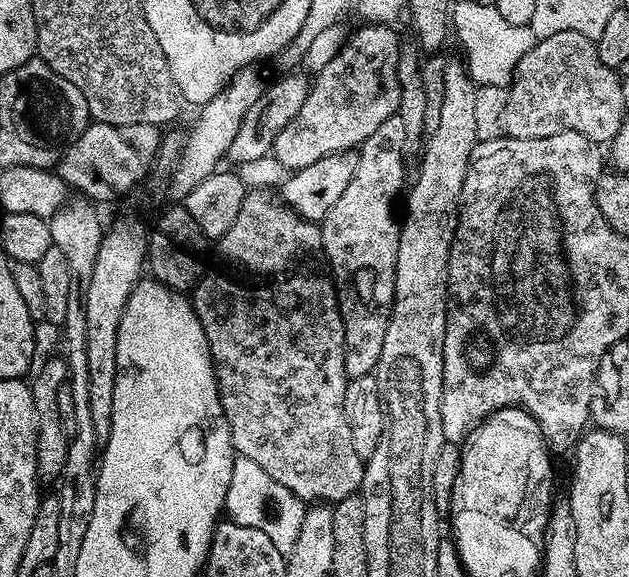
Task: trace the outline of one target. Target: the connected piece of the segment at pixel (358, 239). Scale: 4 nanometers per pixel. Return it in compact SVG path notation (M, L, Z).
M394 115L389 117L389 121L385 121L381 126L373 132L373 137L369 137L358 148L357 154L357 173L353 173L353 181L349 181L348 187L345 188L345 193L341 193L341 197L333 205L333 209L329 209L329 213L325 213L325 217L321 221L323 229L323 255L325 256L326 266L329 268L329 274L334 282L335 289L339 293L339 312L343 318L345 325L345 369L347 370L348 380L356 379L357 377L365 377L372 374L377 365L377 361L381 357L381 349L385 346L385 329L389 325L389 317L391 316L391 306L395 300L395 266L397 265L397 241L399 240L399 229L401 226L400 220L397 218L397 207L395 211L395 198L404 190L403 187L403 151L408 150L407 142L405 141L405 128L401 121L401 117Z

